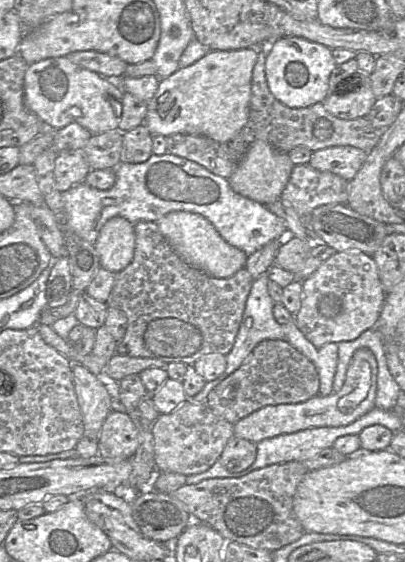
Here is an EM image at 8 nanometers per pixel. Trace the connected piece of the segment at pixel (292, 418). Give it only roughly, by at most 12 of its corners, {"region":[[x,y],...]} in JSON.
{"region":[[368,348],[353,354],[328,396],[264,406],[233,436],[257,444],[304,429],[346,426],[375,407]]}

